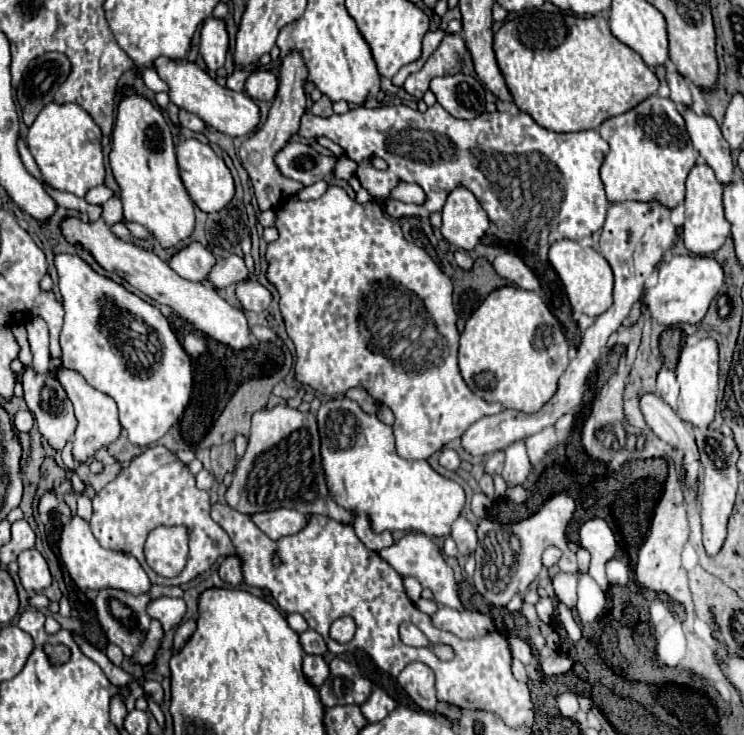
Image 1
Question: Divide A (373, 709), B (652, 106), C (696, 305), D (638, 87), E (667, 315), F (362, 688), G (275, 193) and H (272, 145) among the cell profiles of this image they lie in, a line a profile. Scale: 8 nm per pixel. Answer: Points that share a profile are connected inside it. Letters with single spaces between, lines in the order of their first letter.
A
B
C E
D
F
G H

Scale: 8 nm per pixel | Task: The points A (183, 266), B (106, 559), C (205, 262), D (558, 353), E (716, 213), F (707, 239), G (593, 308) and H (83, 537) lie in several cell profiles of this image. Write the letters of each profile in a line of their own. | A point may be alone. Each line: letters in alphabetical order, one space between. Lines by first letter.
A C
B H
D
E F
G

